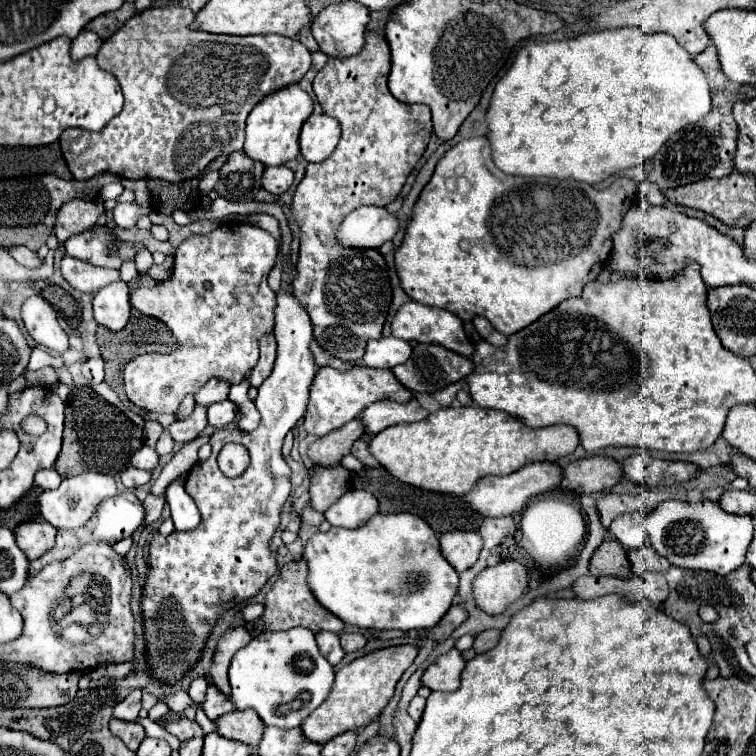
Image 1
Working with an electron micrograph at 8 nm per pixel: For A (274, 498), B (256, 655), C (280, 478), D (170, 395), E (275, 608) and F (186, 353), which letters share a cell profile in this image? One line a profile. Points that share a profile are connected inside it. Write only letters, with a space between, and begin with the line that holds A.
A C
B
D F
E

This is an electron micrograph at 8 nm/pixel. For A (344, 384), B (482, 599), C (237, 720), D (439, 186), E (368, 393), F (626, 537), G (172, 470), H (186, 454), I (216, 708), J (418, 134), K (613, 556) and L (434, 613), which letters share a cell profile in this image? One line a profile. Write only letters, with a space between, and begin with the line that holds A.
A E
B
C
D
F
G H
I
J
K
L

